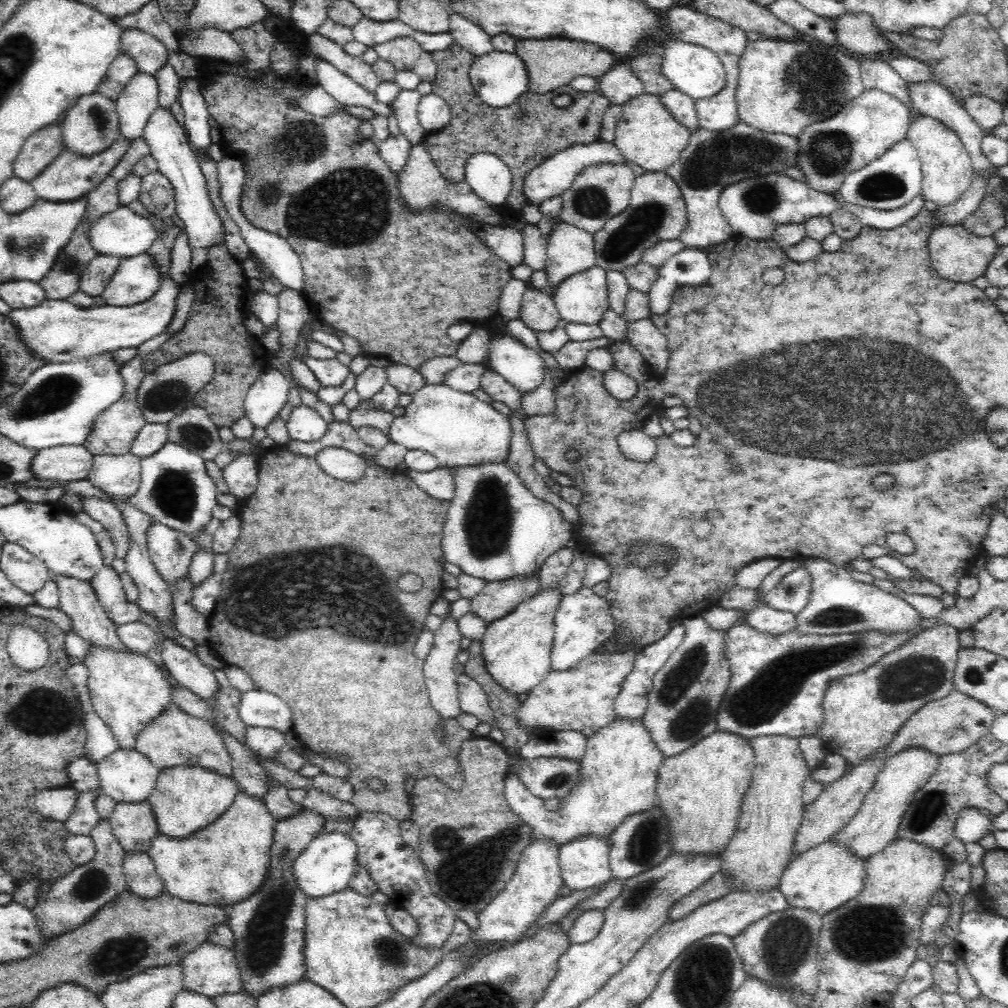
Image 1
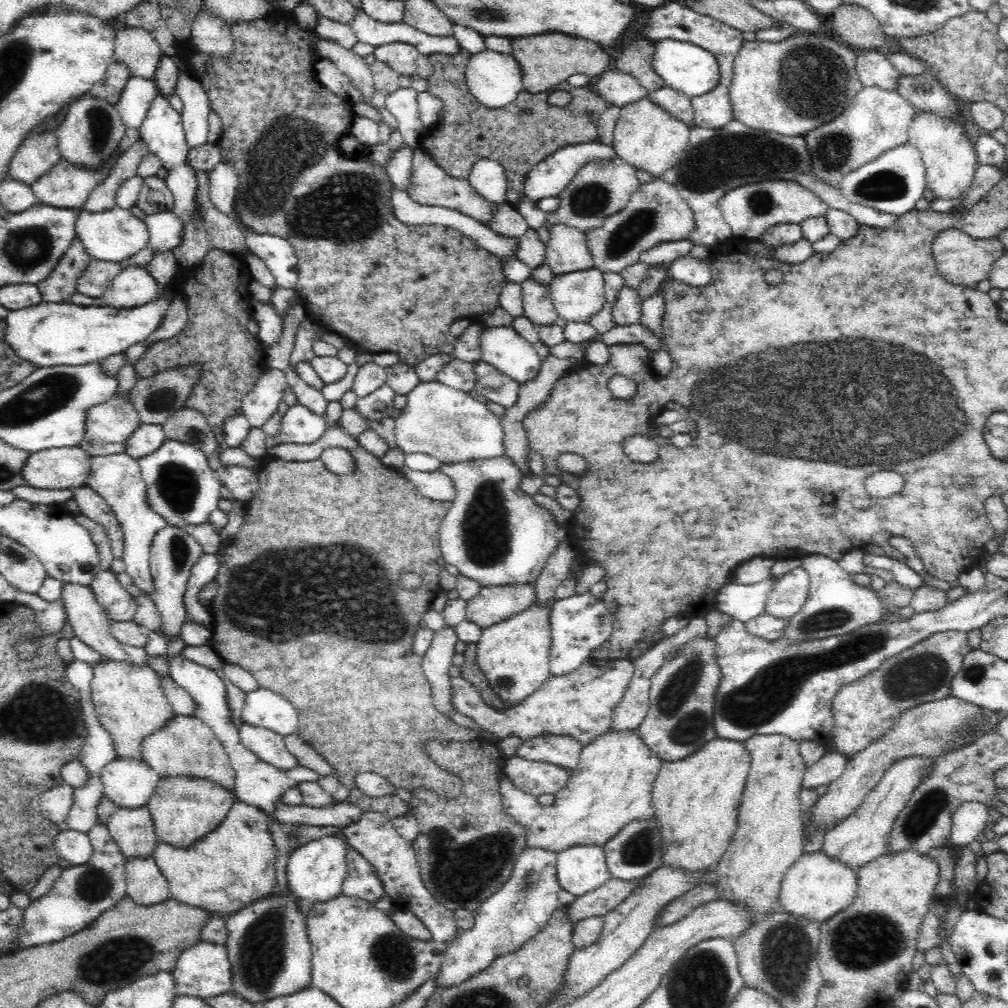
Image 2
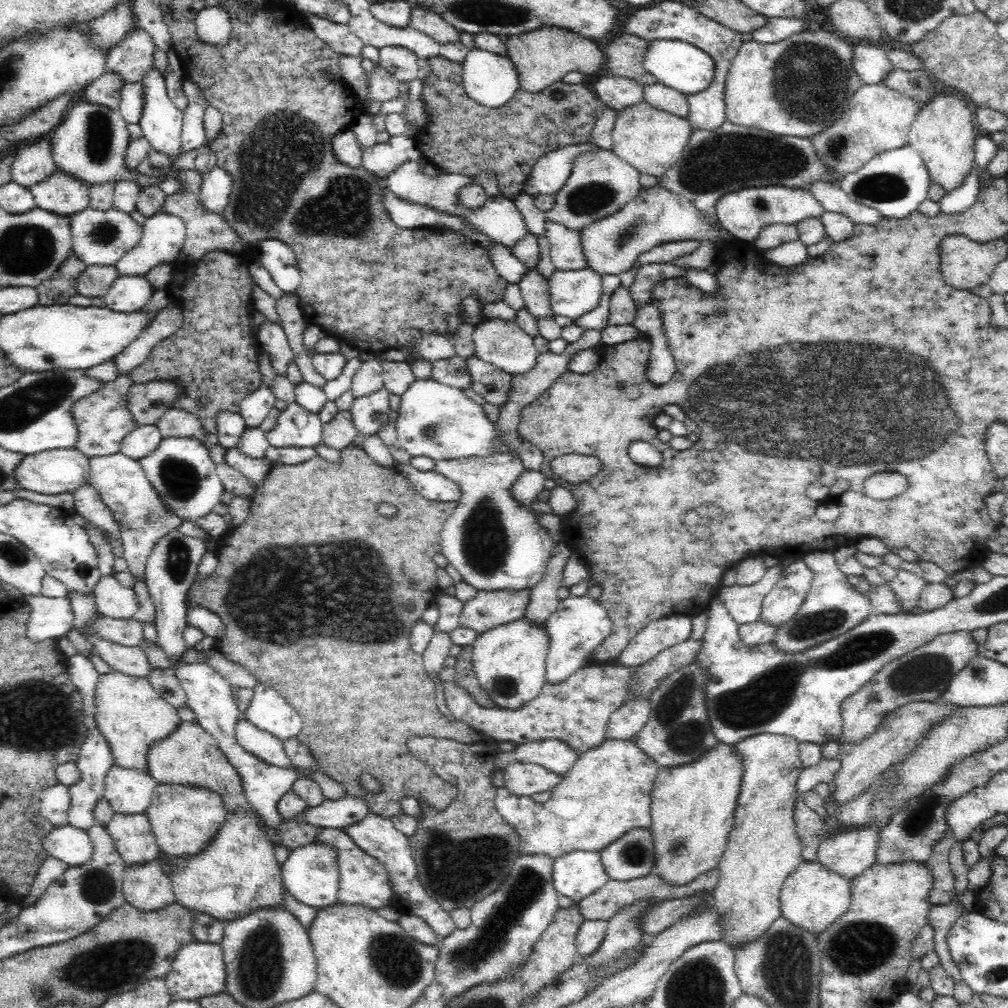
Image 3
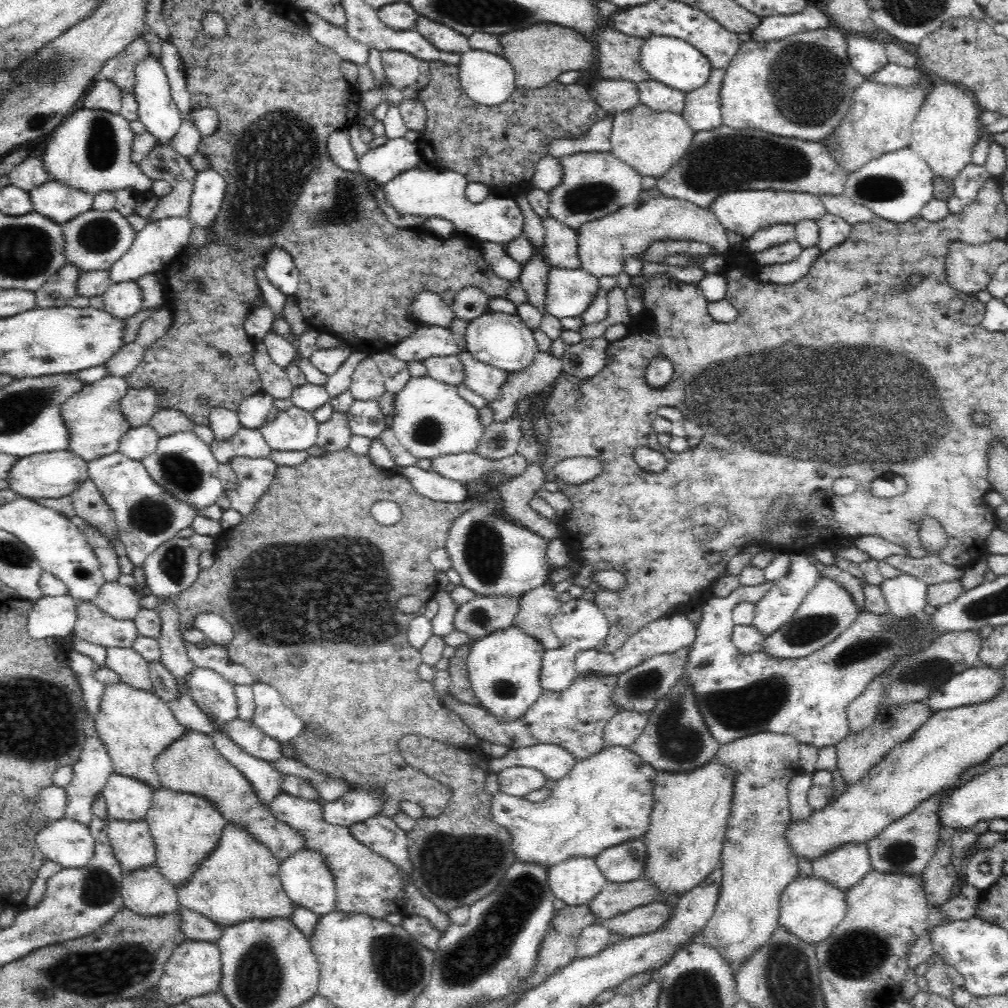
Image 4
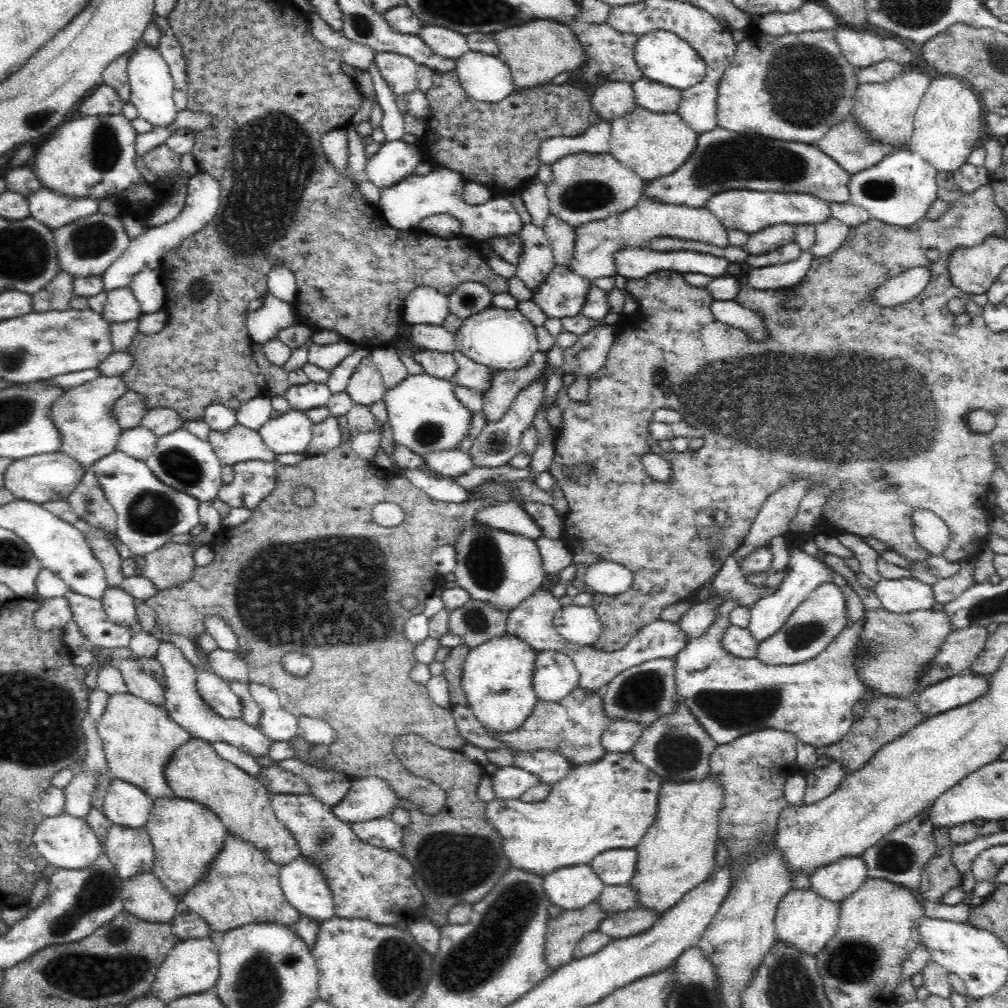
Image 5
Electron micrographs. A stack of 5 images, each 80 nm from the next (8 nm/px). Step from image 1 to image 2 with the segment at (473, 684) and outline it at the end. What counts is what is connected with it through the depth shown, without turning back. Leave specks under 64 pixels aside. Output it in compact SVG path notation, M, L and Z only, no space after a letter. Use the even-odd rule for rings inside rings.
M590 656L568 674L549 675L538 690L505 711L486 704L477 688L466 678L458 676L451 678L452 702L458 713L474 720L495 741L506 738L508 734L515 734L524 741L544 734L569 734L586 746L590 740L610 729L614 707L622 700L633 674L633 661L627 657L598 659Z

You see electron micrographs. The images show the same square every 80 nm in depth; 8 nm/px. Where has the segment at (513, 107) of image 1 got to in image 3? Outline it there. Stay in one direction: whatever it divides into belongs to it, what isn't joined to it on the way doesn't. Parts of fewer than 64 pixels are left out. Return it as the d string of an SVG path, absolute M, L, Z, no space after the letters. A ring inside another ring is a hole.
M434 56L428 61L431 71L423 79L422 96L430 105L431 113L416 136L420 149L437 168L446 173L456 173L470 178L486 168L493 170L497 174L502 196L510 200L514 200L523 192L528 174L540 158L562 146L588 143L593 136L598 117L607 109L607 106L586 86L568 85L563 80L536 93L527 92L520 87L510 102L498 108L488 108L468 97L462 78L463 61L448 60L442 56ZM559 92L564 93L564 98L554 100L552 94Z

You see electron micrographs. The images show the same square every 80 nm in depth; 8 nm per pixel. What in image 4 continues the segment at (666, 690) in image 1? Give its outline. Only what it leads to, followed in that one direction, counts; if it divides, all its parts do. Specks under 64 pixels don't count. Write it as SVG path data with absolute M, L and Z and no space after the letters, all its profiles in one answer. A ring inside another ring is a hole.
M680 674L678 680L670 686L668 694L656 700L654 708L650 711L648 724L631 746L633 752L640 755L657 772L677 774L704 766L715 758L721 745L711 735L708 725L702 718L692 687L687 676Z

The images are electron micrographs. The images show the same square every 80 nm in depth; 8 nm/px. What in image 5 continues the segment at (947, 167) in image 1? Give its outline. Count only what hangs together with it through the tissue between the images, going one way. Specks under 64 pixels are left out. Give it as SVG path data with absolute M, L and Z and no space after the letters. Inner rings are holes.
M935 75L917 108L908 148L932 165L936 172L952 174L967 162L972 150L981 144L980 116L982 105L966 85L956 77Z

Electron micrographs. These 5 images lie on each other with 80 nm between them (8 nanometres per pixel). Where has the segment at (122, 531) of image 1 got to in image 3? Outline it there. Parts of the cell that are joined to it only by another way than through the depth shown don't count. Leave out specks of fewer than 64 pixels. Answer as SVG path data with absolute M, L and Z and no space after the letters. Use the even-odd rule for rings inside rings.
M86 483L74 489L72 493L76 514L101 528L111 544L115 558L122 557L123 540L118 521L113 517L113 512L104 504L98 492Z

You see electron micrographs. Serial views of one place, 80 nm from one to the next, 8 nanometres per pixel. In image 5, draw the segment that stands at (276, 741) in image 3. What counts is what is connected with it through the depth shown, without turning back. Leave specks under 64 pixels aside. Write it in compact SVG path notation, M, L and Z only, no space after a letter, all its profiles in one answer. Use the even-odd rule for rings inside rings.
M197 538L182 544L170 541L145 556L144 577L152 583L155 592L180 586L194 578L197 566L193 554L200 546L208 545L197 542ZM161 642L156 658L161 662L165 678L164 707L174 722L177 722L191 738L199 738L209 743L225 740L228 744L239 748L242 752L253 756L255 759L269 756L268 752L273 744L258 727L248 724L245 720L225 719L218 716L208 705L202 703L202 699L196 693L195 666L184 656L184 653L171 642Z

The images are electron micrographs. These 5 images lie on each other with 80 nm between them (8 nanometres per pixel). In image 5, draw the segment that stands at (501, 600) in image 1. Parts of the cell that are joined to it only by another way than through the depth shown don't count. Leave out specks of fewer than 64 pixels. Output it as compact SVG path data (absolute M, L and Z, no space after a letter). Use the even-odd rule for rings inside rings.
M471 598L449 614L449 632L461 636L463 643L471 649L476 648L478 644L506 632L510 611Z

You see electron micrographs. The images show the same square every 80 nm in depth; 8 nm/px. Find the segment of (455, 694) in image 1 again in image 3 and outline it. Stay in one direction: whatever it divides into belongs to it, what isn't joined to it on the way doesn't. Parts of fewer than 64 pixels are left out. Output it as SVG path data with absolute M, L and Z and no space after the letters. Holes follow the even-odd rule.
M435 629L426 650L422 654L425 671L436 682L439 689L441 688L439 674L446 667L444 661L450 656L452 644L448 632Z

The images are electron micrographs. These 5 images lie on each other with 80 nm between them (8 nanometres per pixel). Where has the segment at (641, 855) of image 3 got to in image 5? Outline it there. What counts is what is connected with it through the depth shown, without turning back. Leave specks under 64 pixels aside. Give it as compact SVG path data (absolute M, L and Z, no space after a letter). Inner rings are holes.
M614 848L594 857L589 865L608 886L629 884L637 867L636 848Z

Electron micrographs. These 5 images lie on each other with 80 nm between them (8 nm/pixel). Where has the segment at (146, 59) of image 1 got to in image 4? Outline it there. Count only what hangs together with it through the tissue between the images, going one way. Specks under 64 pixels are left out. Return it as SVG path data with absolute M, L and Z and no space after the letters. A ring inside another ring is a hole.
M143 33L136 36L122 52L118 52L110 60L106 60L97 74L97 79L107 78L114 82L122 93L132 93L136 65L148 55L150 55L150 49Z

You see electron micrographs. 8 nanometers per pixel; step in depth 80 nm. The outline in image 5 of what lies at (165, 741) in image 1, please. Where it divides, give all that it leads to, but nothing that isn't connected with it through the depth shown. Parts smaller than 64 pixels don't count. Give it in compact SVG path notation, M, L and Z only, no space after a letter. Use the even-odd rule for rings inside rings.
M190 738L182 746L174 748L166 764L162 764L163 776L171 792L182 799L194 800L205 805L226 825L227 834L242 837L262 850L274 864L282 866L301 856L298 841L274 815L271 794L267 788L243 772L241 768L225 761L211 743Z

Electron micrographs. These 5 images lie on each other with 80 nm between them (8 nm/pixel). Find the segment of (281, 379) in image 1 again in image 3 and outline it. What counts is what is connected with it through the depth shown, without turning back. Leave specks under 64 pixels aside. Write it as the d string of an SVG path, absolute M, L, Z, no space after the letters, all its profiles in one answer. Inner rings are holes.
M266 319L254 335L260 350L266 351L271 357L273 372L279 376L287 377L287 367L288 363L293 360L293 353L288 346L281 324L272 323ZM262 382L254 392L248 393L240 403L239 412L244 417L246 426L258 428L262 420L268 416L268 412L275 407L276 401L275 392L272 392L265 382Z

